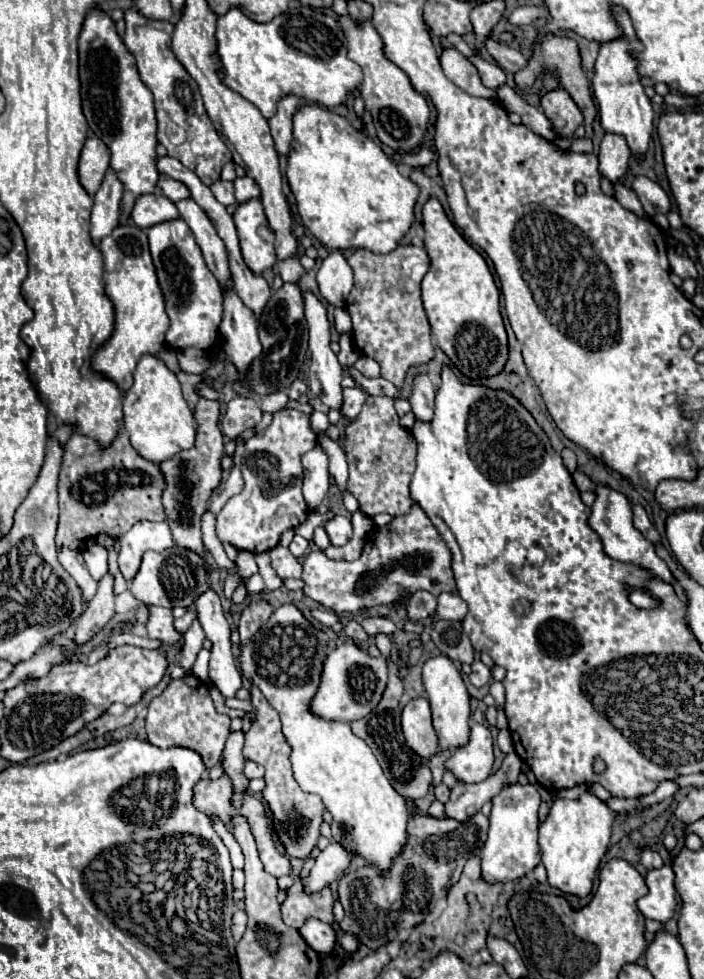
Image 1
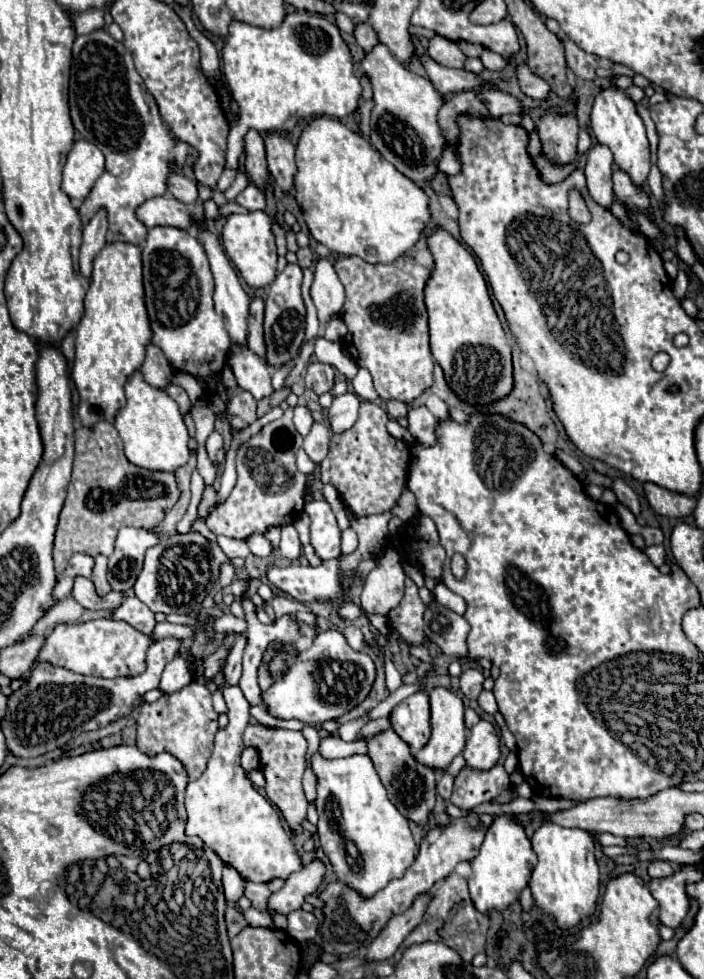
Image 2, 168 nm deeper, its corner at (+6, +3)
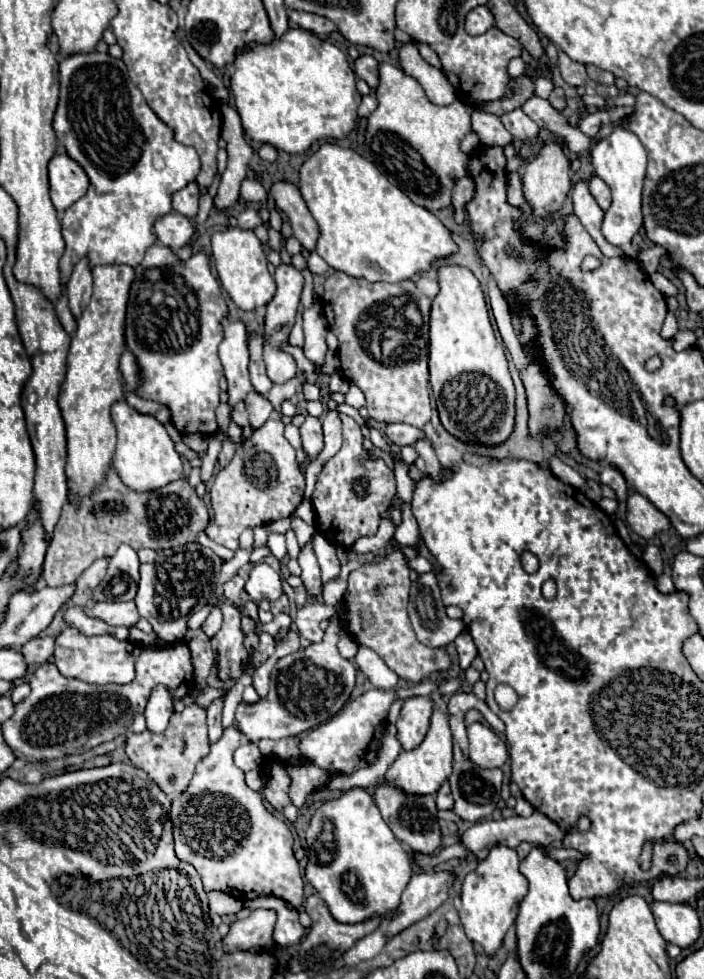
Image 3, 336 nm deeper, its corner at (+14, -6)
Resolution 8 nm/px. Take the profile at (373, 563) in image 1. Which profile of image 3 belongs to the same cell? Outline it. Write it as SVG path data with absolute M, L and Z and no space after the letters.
M258 562L250 572L250 578L246 582L246 592L254 602L260 602L260 600L274 602L284 594L284 588L274 568L270 568L266 562Z

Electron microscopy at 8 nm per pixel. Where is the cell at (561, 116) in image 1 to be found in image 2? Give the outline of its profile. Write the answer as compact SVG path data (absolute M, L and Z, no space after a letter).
M546 113L542 115L536 131L540 135L542 155L552 165L566 165L578 157L578 121L574 115L558 117L556 113Z

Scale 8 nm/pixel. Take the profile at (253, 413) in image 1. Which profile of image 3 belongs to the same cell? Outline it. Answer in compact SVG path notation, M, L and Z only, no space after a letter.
M238 402L238 404L232 408L232 420L234 420L238 426L248 426L248 414L246 414L246 408L244 408L244 402Z

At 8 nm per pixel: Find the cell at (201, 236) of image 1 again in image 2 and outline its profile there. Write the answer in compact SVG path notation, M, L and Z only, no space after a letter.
M198 229L198 239L202 241L202 245L206 249L206 255L208 255L214 279L216 279L216 291L214 291L216 313L222 315L224 327L228 329L228 335L230 335L230 341L234 345L246 345L248 343L248 305L250 305L250 297L244 291L244 287L240 285L240 281L238 281L238 277L236 277L236 273L234 273L228 257L224 255L220 239L214 233L206 231L206 229Z

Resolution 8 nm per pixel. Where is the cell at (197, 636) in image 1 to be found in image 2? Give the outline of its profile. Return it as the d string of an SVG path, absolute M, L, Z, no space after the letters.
M174 659L166 665L164 673L162 673L162 681L160 681L160 691L162 695L172 695L176 691L180 691L184 685L188 685L192 681L192 673L188 671L186 667L186 661L184 659Z

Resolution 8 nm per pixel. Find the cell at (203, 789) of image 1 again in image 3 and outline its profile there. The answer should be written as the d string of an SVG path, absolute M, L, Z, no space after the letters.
M236 724L224 728L222 738L210 746L210 754L198 762L190 786L172 800L176 856L196 868L206 892L224 890L242 902L272 894L300 908L304 882L292 852L294 838L290 828L266 810L260 792L246 786L244 772L234 766L232 754L240 738Z

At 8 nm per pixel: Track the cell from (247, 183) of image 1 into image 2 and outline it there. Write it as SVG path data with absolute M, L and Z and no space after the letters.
M248 185L236 199L244 209L248 211L264 211L266 209L266 195L254 187L254 185Z

